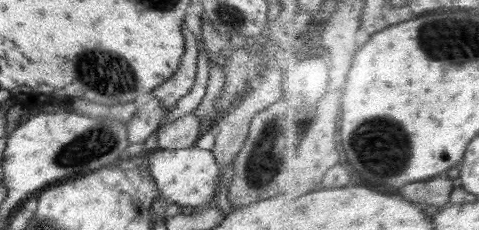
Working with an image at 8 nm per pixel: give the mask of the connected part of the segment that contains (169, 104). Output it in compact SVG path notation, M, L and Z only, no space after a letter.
M182 26L182 35L185 39L185 50L182 56L178 71L169 77L164 83L161 83L154 92L152 97L160 101L162 111L170 113L176 109L178 101L188 95L192 90L197 74L197 57L199 54L199 46L194 34L186 27Z

